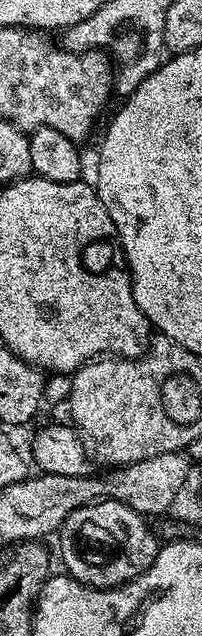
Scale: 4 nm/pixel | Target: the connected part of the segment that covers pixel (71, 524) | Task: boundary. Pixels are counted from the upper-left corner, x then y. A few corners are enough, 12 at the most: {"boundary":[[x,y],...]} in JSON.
{"boundary":[[99,499],[58,532],[63,570],[88,587],[144,575],[149,520]]}

